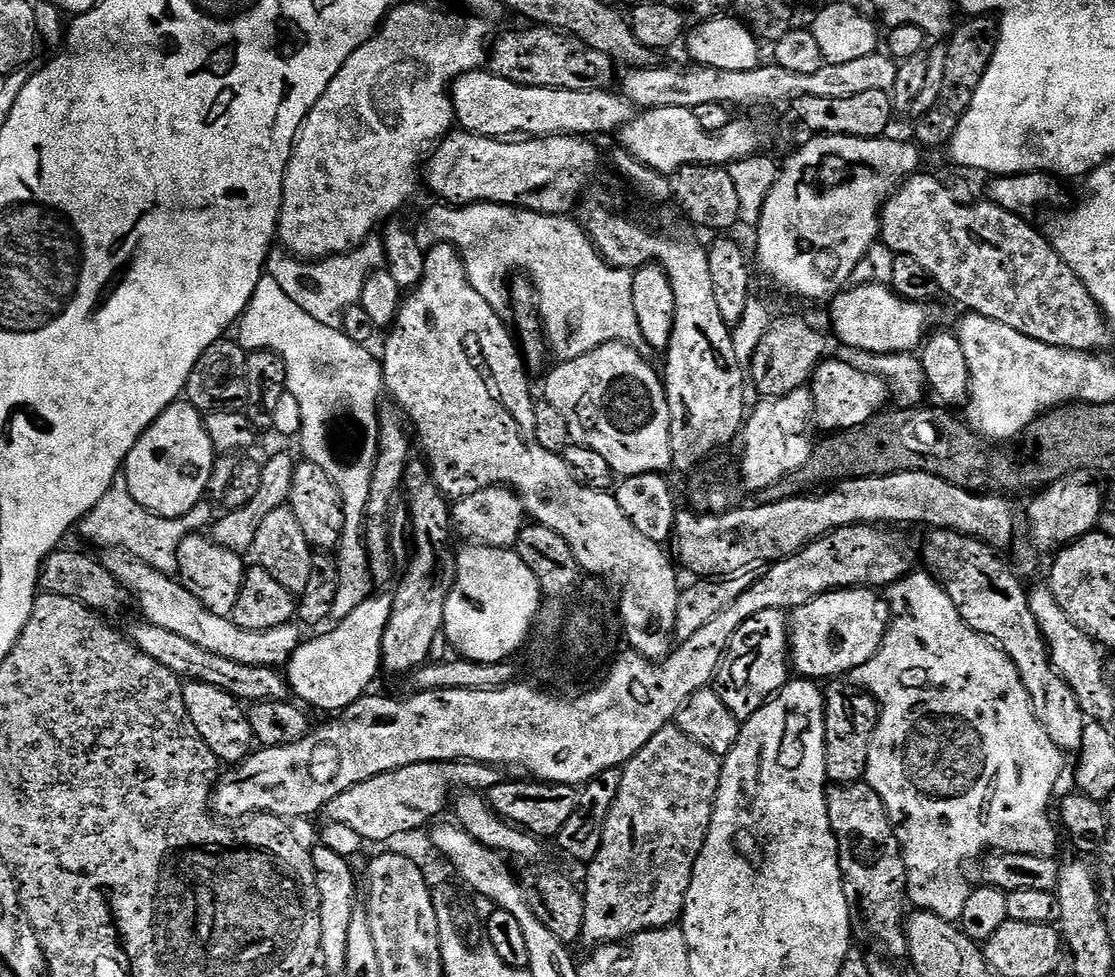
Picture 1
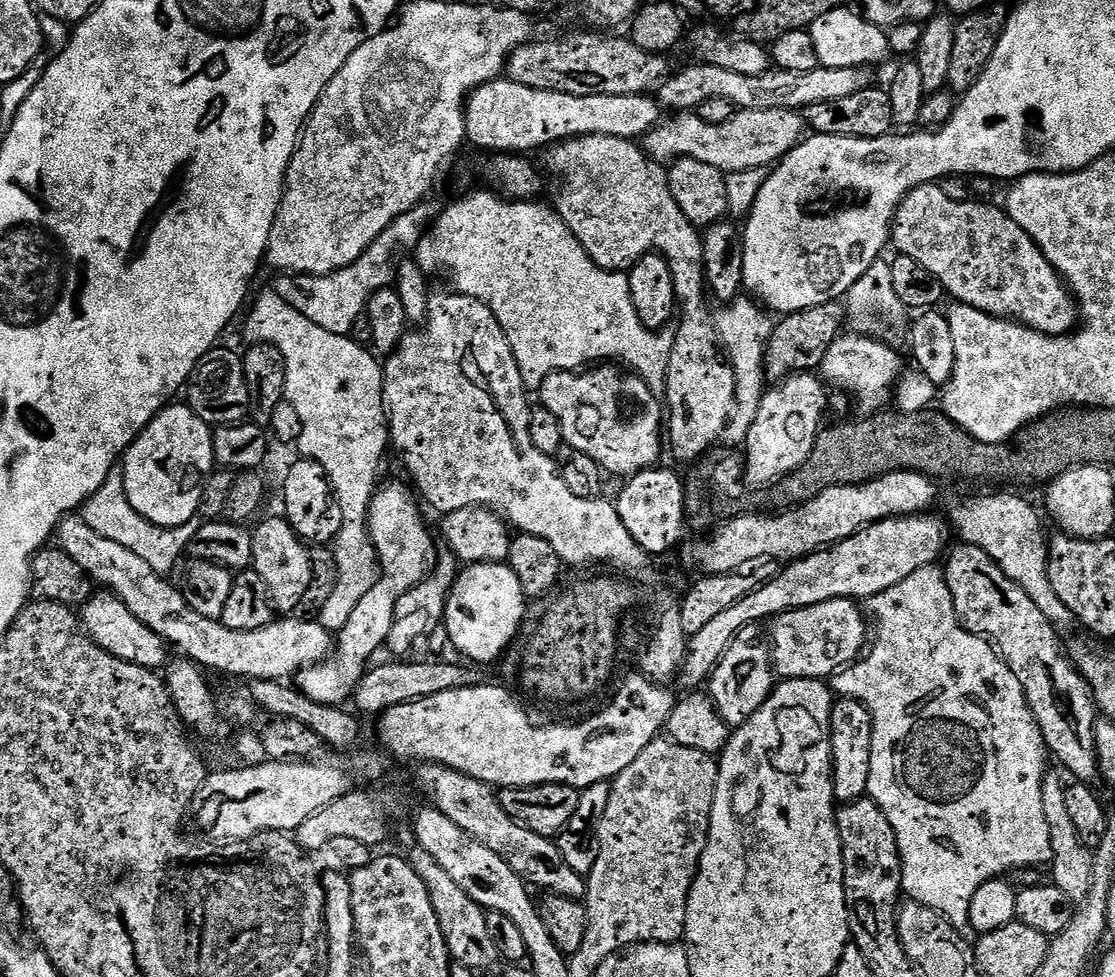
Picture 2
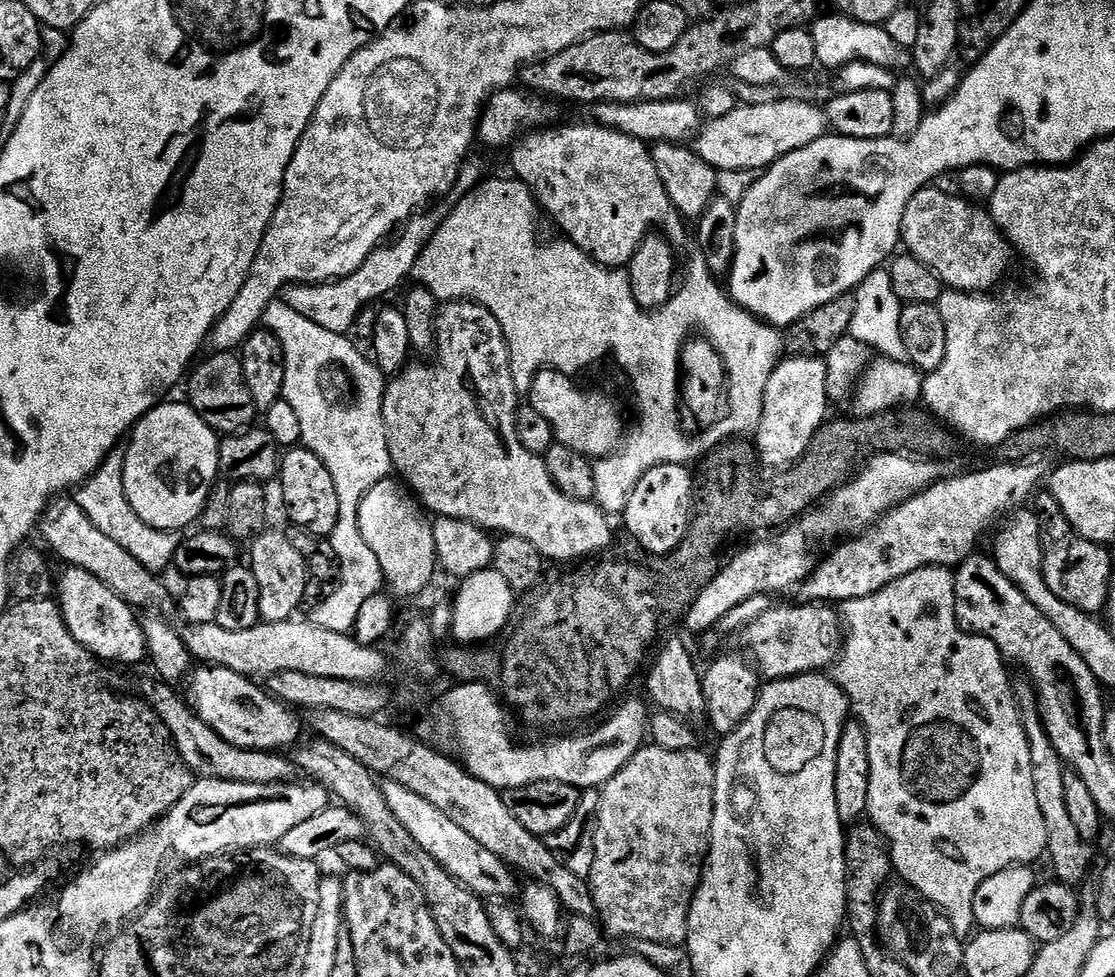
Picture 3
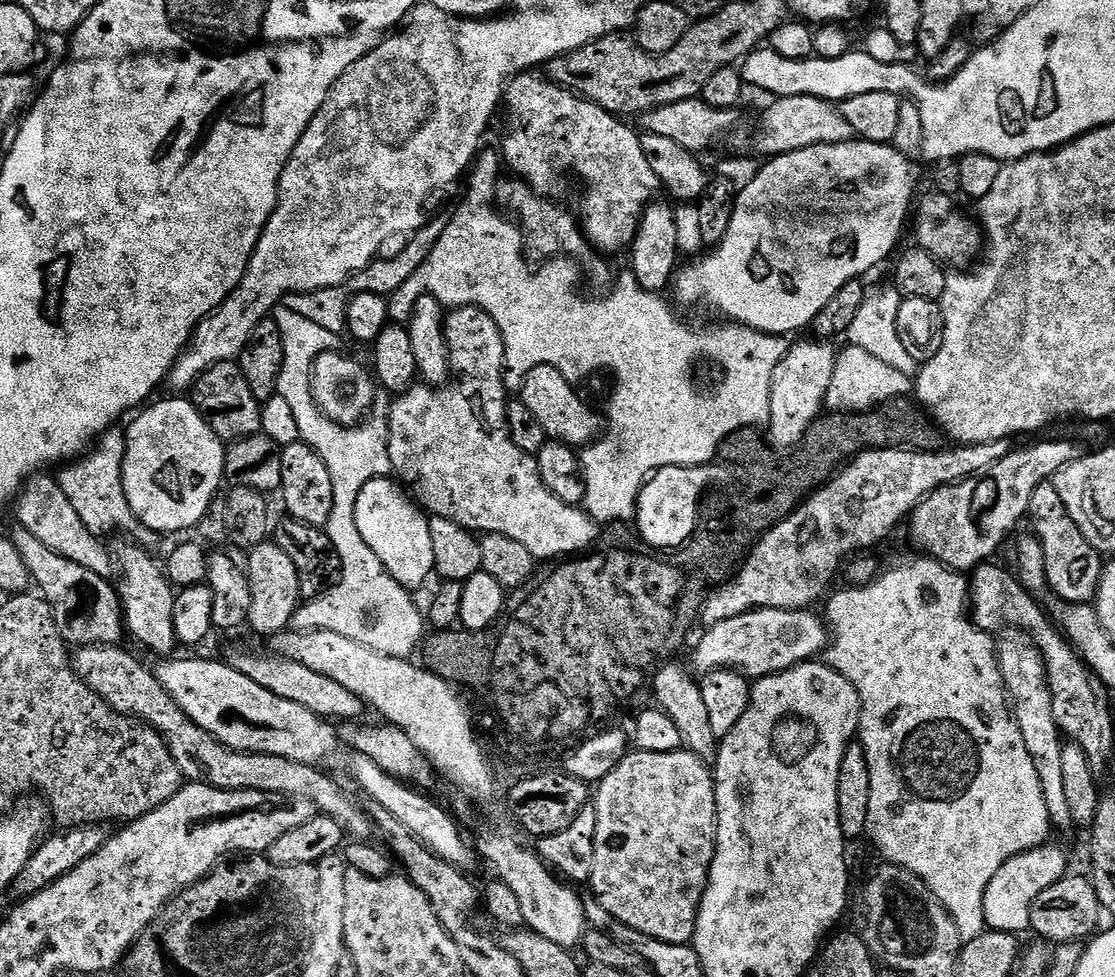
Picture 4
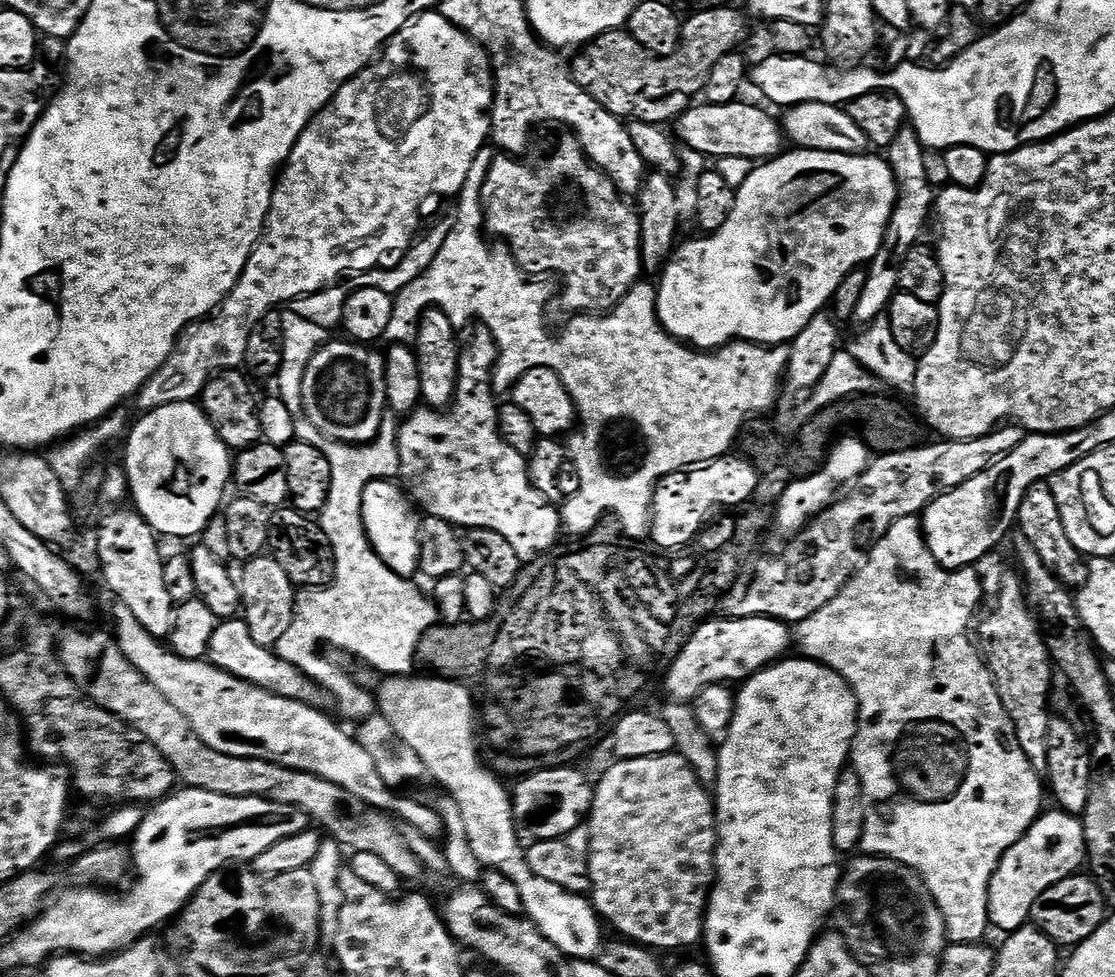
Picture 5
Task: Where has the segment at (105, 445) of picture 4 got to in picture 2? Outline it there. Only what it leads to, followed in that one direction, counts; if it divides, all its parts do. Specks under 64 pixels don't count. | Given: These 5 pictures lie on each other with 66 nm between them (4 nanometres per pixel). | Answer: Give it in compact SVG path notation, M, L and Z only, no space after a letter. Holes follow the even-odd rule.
M117 466L111 474L102 482L102 486L84 503L82 515L86 526L94 530L94 534L102 534L102 538L110 538L110 542L118 542L118 546L126 546L133 554L138 554L149 564L150 570L154 570L159 576L167 577L168 572L176 568L180 559L185 559L190 542L194 534L198 534L201 521L199 519L186 522L182 526L163 528L138 514L134 506L130 506L130 498L126 494L124 485L123 467Z

